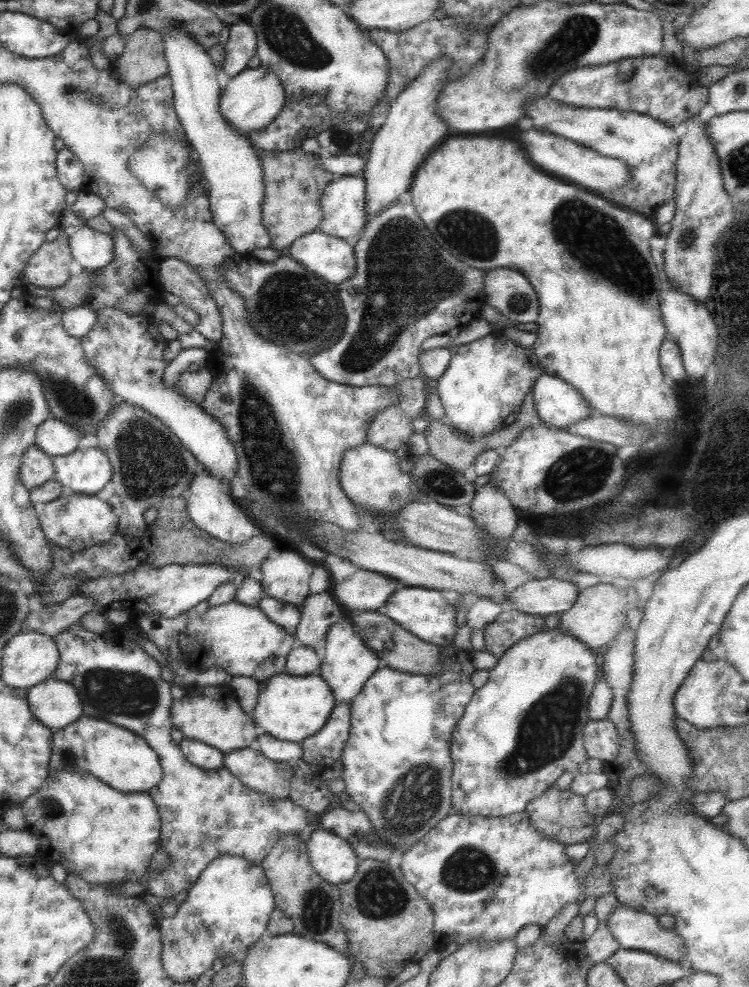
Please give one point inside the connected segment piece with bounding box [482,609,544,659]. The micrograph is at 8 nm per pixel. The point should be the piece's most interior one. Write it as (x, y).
(508, 627)

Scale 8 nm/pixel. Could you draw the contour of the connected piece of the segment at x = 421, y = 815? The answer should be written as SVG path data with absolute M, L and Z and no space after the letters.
M453 644L438 647L438 649L440 650L440 658L442 658L442 669L435 676L409 674L408 672L395 670L387 666L381 667L363 683L361 690L348 704L350 723L346 743L343 750L340 751L340 761L342 764L340 778L343 780L345 792L351 798L350 800L353 800L359 806L359 811L364 812L368 816L368 821L376 836L383 839L387 844L391 844L391 847L394 848L397 854L402 853L408 846L419 841L421 837L424 837L427 832L434 828L439 820L445 818L453 811L450 803L452 760L449 754L449 741L455 723L463 715L465 705L469 702L476 688L467 682L469 674L461 672L459 662L465 656L461 650L454 647Z

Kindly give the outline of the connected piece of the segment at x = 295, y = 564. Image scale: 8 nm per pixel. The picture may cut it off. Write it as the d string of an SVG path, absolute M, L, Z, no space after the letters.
M277 550L259 566L262 594L300 608L308 596L313 564L289 550Z

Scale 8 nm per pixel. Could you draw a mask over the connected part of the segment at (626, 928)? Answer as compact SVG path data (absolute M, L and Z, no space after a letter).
M617 905L611 914L607 916L607 931L617 942L619 949L635 950L655 954L659 958L665 958L669 962L681 963L683 961L683 941L681 937L671 930L663 930L659 927L657 918L650 913L641 913L638 910Z

